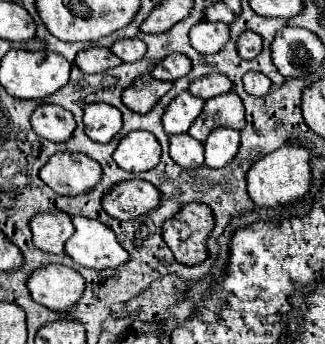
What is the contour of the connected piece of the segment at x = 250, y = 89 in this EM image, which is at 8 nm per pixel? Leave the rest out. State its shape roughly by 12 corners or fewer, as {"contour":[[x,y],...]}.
{"contour":[[259,71],[243,75],[249,95],[261,97],[271,89],[269,77]]}

